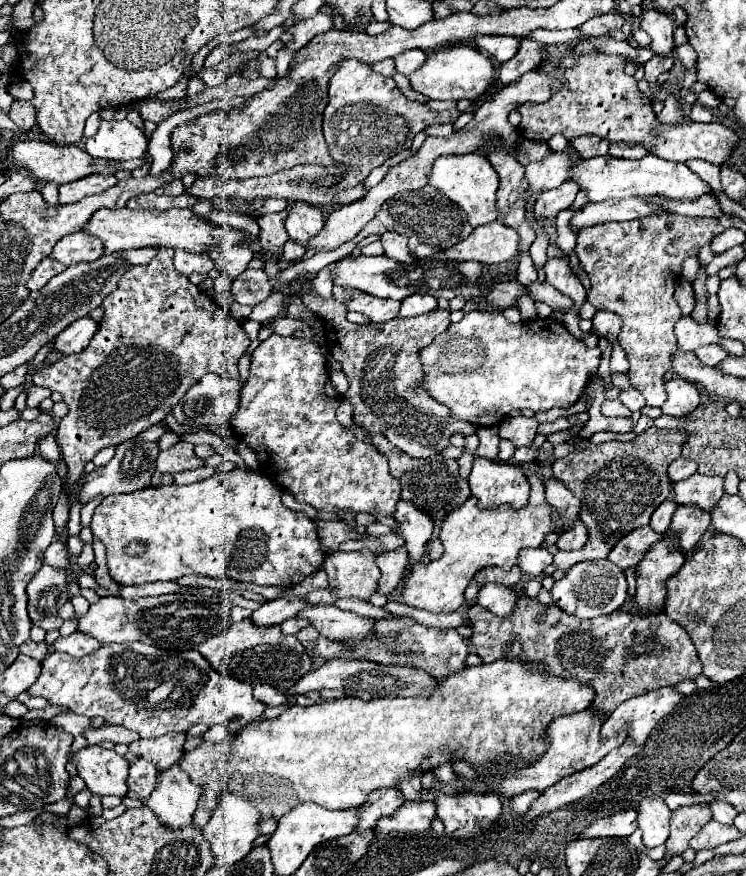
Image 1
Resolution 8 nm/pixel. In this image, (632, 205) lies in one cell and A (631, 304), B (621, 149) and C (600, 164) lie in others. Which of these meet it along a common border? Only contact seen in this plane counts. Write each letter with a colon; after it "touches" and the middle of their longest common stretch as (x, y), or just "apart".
A: touches (621, 221)
B: apart
C: touches (615, 198)

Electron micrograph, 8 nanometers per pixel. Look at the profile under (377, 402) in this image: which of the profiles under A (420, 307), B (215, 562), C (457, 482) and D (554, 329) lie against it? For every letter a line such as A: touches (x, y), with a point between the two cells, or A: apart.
A: touches (418, 315)
B: apart
C: touches (399, 448)
D: touches (428, 393)

